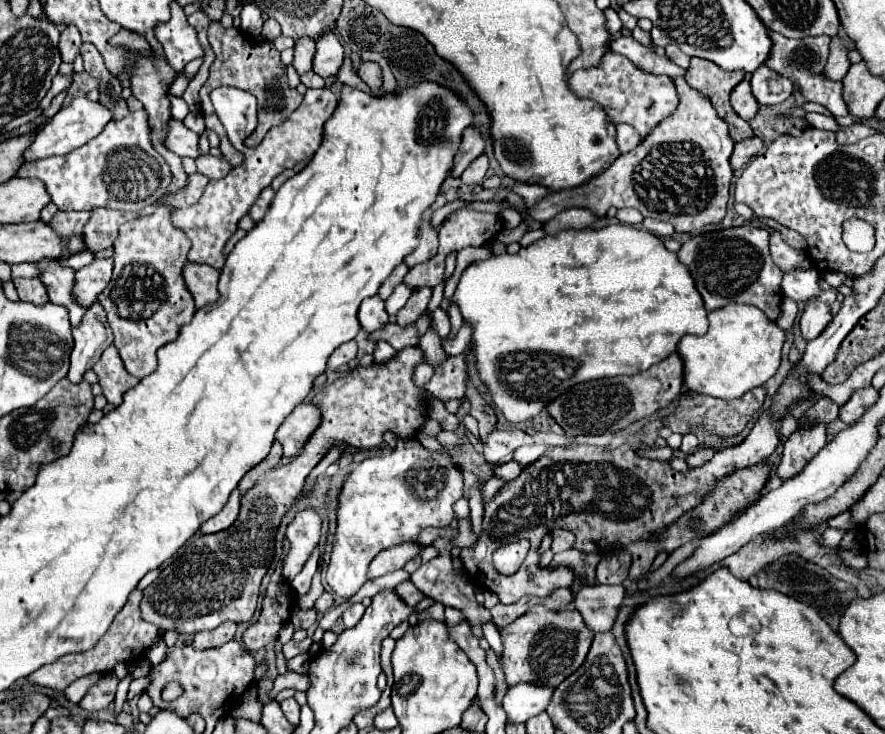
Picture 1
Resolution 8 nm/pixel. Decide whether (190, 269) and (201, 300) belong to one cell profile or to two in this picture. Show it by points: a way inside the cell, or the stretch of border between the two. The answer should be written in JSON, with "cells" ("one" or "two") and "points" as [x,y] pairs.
{"cells":"one","points":[[199,288]]}

